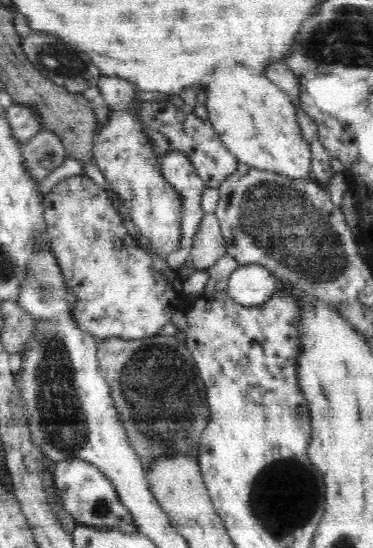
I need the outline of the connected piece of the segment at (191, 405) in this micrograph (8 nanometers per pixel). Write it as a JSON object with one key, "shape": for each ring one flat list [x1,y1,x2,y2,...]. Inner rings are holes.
{"shape":[[170,330,140,340,107,337,98,347,97,363,110,389,114,406,119,412,120,422,127,434,127,442,135,450,145,471,148,471,156,460,162,458,171,458,178,454,196,456,200,449,201,435,209,423,209,404,205,382,186,342,179,342,175,333]]}

